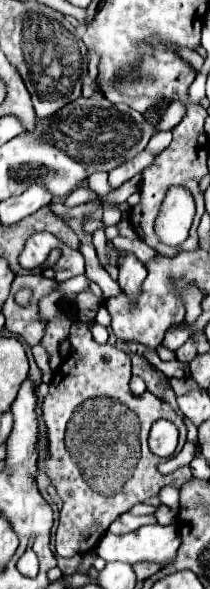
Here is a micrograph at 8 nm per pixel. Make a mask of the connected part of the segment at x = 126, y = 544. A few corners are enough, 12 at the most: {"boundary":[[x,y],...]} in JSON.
{"boundary":[[174,524],[106,532],[96,554],[106,562],[168,564],[180,546]]}

